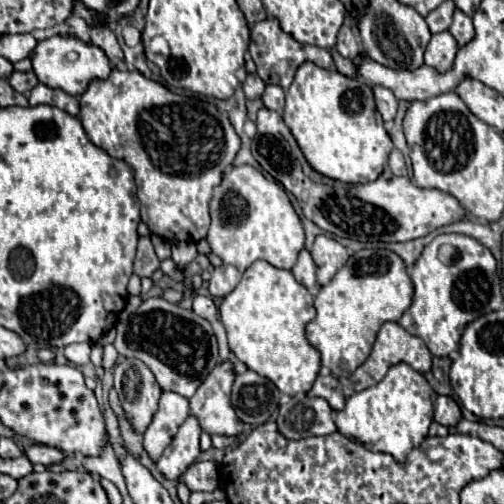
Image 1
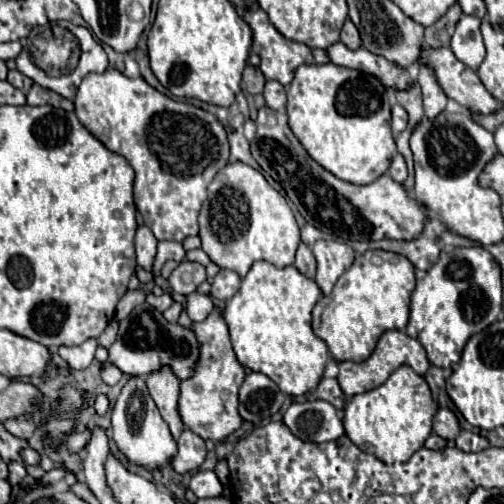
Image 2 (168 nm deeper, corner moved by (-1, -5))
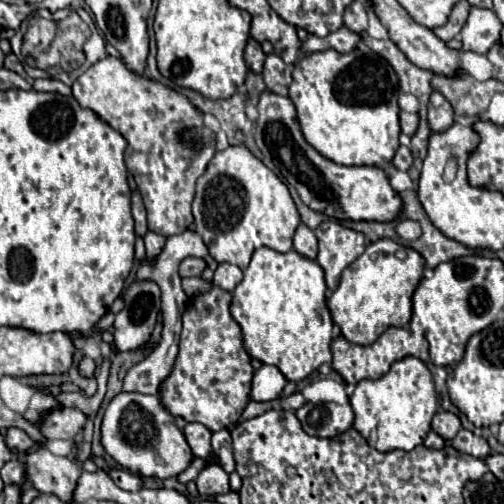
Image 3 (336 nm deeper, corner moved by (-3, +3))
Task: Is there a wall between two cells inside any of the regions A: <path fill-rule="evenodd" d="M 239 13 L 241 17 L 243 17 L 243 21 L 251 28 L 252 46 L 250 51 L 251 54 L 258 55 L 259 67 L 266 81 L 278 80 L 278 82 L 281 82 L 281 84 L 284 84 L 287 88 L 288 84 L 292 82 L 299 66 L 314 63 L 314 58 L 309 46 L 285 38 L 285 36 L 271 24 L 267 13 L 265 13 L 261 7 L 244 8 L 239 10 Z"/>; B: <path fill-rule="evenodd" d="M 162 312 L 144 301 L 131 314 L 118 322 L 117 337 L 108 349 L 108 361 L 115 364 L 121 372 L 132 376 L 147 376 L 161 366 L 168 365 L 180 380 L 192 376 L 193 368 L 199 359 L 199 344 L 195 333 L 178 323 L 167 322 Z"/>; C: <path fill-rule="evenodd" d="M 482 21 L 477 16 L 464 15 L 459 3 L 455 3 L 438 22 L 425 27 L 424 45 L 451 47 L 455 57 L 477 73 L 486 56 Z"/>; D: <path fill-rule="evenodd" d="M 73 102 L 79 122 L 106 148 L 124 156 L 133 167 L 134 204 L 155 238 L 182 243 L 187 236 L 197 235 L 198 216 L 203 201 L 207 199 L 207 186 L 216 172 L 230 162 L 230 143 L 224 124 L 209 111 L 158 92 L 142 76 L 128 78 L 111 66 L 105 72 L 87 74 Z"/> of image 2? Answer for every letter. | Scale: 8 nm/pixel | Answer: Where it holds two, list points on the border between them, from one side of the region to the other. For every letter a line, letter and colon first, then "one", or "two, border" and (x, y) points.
A: one
B: one
C: two, border (463, 14), (458, 19), (450, 37), (450, 46)
D: one

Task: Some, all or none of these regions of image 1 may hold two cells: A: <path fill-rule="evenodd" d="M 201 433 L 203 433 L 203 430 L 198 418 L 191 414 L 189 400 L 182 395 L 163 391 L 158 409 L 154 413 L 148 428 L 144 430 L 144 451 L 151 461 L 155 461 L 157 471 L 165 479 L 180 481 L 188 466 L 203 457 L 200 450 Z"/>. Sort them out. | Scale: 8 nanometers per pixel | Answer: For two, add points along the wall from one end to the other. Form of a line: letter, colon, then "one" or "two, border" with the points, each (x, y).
A: two, border (190, 414), (179, 425), (167, 447), (155, 462)

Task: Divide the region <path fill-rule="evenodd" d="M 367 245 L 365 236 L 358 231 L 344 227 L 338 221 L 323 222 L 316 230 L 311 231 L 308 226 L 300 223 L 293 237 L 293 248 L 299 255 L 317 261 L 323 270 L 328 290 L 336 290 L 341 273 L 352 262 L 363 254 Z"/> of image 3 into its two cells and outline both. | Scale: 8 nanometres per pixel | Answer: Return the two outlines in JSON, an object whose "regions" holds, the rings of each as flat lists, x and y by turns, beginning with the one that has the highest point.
{"regions":[[[330,220,318,226,314,233,318,241,317,264,323,270,328,290,336,290,343,270,363,254,366,238,361,232]],[[300,223,293,237,293,248,299,255,316,261,318,255,318,241,314,231]]]}

